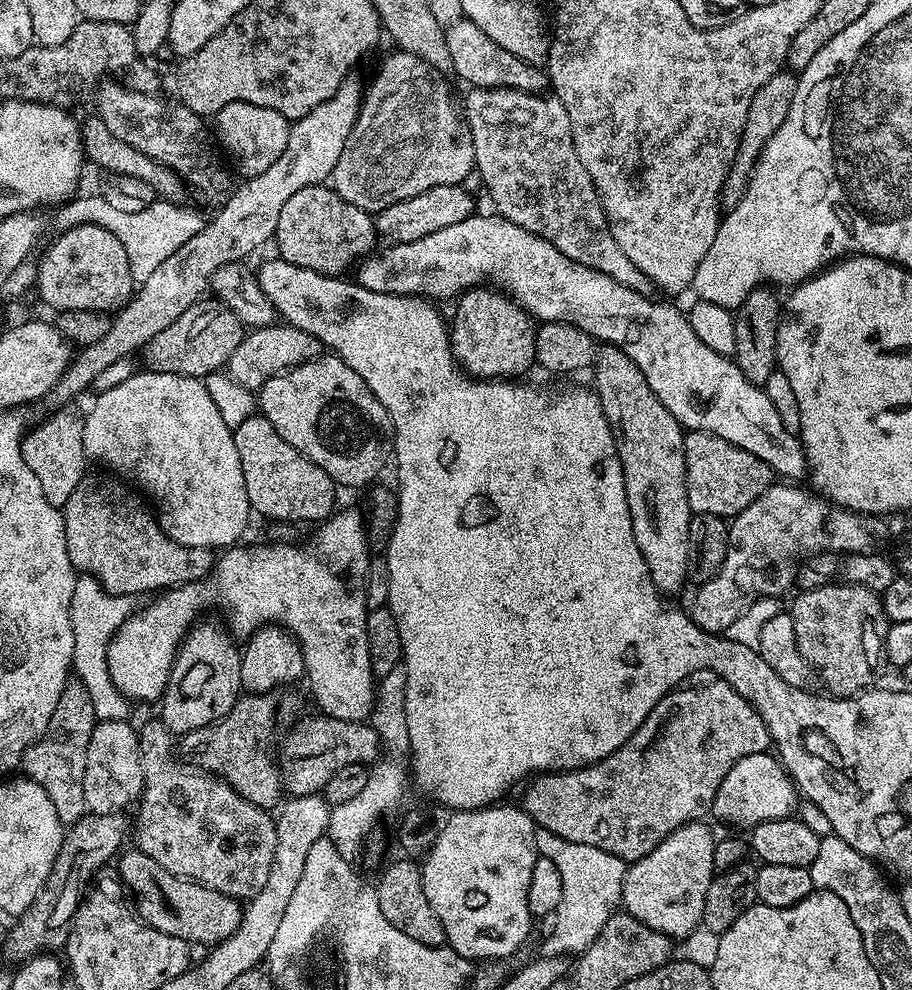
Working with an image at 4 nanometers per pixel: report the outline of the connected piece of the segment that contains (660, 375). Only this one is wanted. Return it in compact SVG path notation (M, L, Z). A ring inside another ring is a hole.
M473 214L462 222L454 222L454 226L446 226L446 230L434 230L434 234L418 238L418 242L392 244L384 246L388 247L384 249L381 247L359 261L355 269L355 279L366 290L378 294L418 296L431 298L436 302L448 299L451 301L469 288L487 284L495 286L511 296L521 308L527 309L529 315L537 321L553 320L573 324L583 332L590 333L597 341L615 344L617 348L621 348L632 359L634 366L642 370L658 402L662 402L662 406L666 406L666 410L670 410L670 414L685 429L712 432L718 438L754 454L754 458L762 458L762 462L771 466L777 477L796 482L800 475L805 475L806 457L799 435L782 426L782 418L778 418L774 402L770 402L763 387L756 387L743 376L735 360L710 350L710 346L706 346L706 342L702 342L698 334L694 334L683 311L680 313L668 304L655 304L654 301L647 300L649 297L645 293L622 286L614 282L612 276L566 258L566 254L559 252L546 238L510 222L505 216L491 215Z

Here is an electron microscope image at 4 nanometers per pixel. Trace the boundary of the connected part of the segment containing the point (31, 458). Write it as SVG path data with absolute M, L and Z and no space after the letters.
M52 410L48 417L37 428L29 427L20 442L20 453L38 478L38 486L42 486L42 494L46 494L46 502L50 506L63 509L64 504L74 494L74 486L84 479L86 457L84 454L84 421L78 415L68 412L72 410Z

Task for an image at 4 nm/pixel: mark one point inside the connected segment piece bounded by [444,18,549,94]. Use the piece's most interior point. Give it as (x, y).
(479, 60)

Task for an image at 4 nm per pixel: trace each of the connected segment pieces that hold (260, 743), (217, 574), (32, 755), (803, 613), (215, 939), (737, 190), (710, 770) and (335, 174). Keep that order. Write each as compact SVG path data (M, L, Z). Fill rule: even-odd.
M244 694L230 714L217 724L183 733L180 752L192 756L193 769L223 780L254 807L272 810L281 803L282 777L279 767L268 768L268 760L264 760L264 736L268 736L268 724L272 724L272 700L259 700L255 694Z
M348 508L345 512L341 510L333 511L327 520L319 525L320 528L313 534L312 540L304 544L304 548L299 548L296 544L284 544L281 548L240 548L234 546L227 549L215 561L214 569L208 577L202 581L187 581L175 588L161 593L156 599L160 608L184 608L184 612L176 612L176 616L188 616L192 612L192 617L196 620L204 613L203 611L218 598L219 606L228 613L230 618L229 631L238 638L247 638L261 626L279 626L285 632L292 633L296 638L297 644L300 645L304 655L304 671L306 673L306 684L312 687L312 696L316 699L316 704L321 713L325 716L333 716L339 720L359 720L367 721L371 717L374 707L374 677L372 674L372 655L368 649L368 635L366 634L366 622L368 621L369 609L364 607L364 580L368 576L368 565L370 563L370 545L368 542L368 533L366 531L366 520L363 515L359 516L354 509Z
M79 682L69 683L58 698L58 706L54 706L54 714L50 714L46 730L24 752L23 775L46 790L46 798L50 798L54 806L54 814L58 814L60 823L65 826L76 824L86 815L86 750L90 750L90 738L97 723L96 711L86 690Z
M829 582L819 588L801 591L800 597L790 607L790 613L793 618L794 634L797 636L797 650L801 652L802 658L819 675L820 672L824 675L824 684L832 691L829 693L840 698L851 698L871 689L877 683L876 671L886 664L884 639L890 622L884 617L884 608L877 593L857 584L839 583Z
M134 848L125 851L118 859L118 872L123 880L134 890L150 900L162 898L166 908L158 921L160 932L180 937L190 944L215 946L224 943L240 928L243 916L241 903L220 891L210 890L194 880L175 876L165 867L155 862L141 850ZM128 852L128 853L127 853Z
M781 70L774 74L774 78L770 78L770 82L766 82L766 86L762 86L762 90L758 90L758 94L754 94L754 102L750 102L750 114L746 114L746 126L742 126L738 154L734 154L730 174L726 176L726 182L722 186L720 202L725 209L738 206L738 202L742 202L748 189L748 179L751 178L752 171L756 169L756 163L766 142L770 142L770 138L778 134L778 126L782 126L782 122L786 122L786 114L790 114L790 102L794 102L797 79L797 73Z
M723 682L715 683L704 684L701 688L684 686L679 690L669 692L668 695L657 702L654 710L650 710L650 714L644 719L642 726L638 726L638 730L622 747L614 750L609 756L602 758L596 764L587 764L584 768L569 768L563 772L549 772L537 775L527 785L529 788L525 790L524 801L522 801L522 807L528 813L528 817L532 819L533 824L546 831L552 831L558 838L566 839L570 843L589 844L592 847L598 847L602 851L608 851L610 854L616 855L618 859L631 862L650 854L650 850L654 850L667 836L684 824L703 821L705 819L704 815L707 817L711 813L712 803L718 794L718 786L724 781L726 774L730 774L730 770L742 758L746 758L750 754L768 752L770 748L768 727L764 725L762 718L756 713L756 709L752 707L752 704L746 702L746 698L742 698L742 694L735 692L728 684Z
M396 50L393 53L393 56L385 58L384 65L381 66L380 73L376 76L376 81L370 86L367 85L366 95L363 97L360 112L357 115L357 121L354 122L350 136L347 138L345 146L342 147L342 154L338 158L337 164L333 166L330 177L331 187L335 188L338 195L346 202L358 206L369 214L380 212L394 202L402 202L406 198L414 198L414 194L422 194L434 186L463 185L465 183L464 179L470 174L473 175L476 167L476 155L474 154L474 146L472 145L472 134L469 132L465 117L458 107L458 100L452 97L451 86L444 81L447 80L445 73L434 70L426 62L422 62L422 58L412 56L408 52Z

